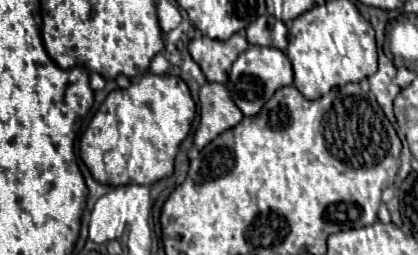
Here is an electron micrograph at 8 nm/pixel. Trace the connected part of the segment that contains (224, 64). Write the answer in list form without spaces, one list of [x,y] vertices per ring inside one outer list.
[[[235,33],[223,41],[201,37],[201,39],[193,39],[189,43],[189,53],[191,53],[193,61],[205,73],[207,81],[225,83],[231,63],[235,61],[235,57],[239,53],[243,53],[247,49],[247,45],[249,45],[247,39],[239,33]]]

